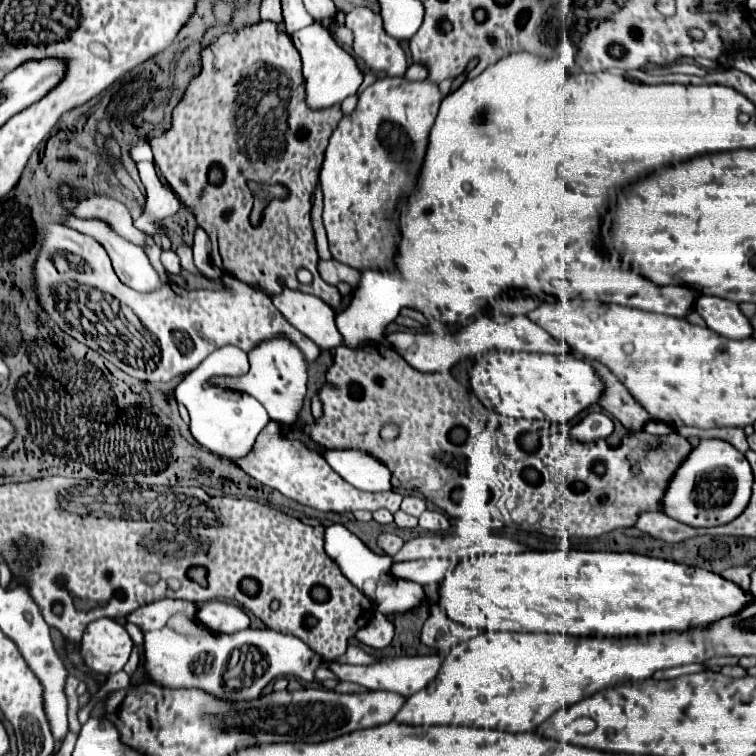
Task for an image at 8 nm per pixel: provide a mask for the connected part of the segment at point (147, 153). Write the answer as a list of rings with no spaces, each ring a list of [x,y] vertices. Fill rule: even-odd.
[[[136,142],[130,154],[132,154],[134,162],[140,162],[140,160],[152,160],[152,150],[150,150],[150,144],[148,144],[148,142]]]

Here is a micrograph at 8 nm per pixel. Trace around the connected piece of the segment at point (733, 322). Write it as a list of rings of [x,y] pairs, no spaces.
[[[698,296],[694,310],[704,318],[710,330],[726,338],[742,340],[752,336],[752,326],[736,302],[716,296]]]

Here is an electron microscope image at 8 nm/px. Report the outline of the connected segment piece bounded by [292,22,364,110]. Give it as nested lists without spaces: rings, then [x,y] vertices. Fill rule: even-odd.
[[[314,22],[312,26],[294,32],[292,42],[302,56],[304,80],[306,80],[306,104],[312,110],[330,108],[358,92],[358,88],[364,80],[364,74],[358,70],[354,58],[334,42],[332,34],[320,22]]]

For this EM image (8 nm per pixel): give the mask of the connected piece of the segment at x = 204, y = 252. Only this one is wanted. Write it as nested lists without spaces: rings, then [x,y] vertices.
[[[196,228],[196,236],[194,236],[194,244],[192,244],[192,252],[194,252],[194,264],[198,266],[198,270],[206,276],[206,278],[220,278],[222,270],[218,266],[212,264],[210,260],[210,240],[204,228]]]

